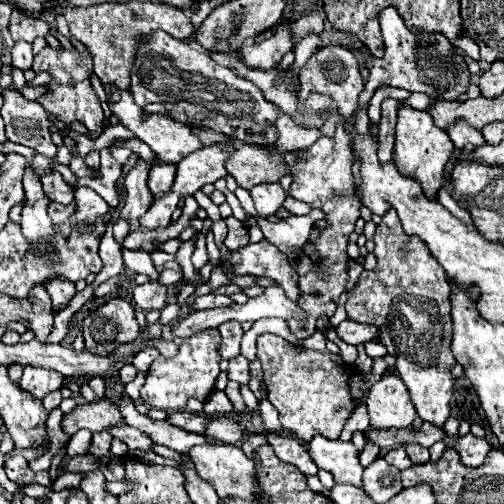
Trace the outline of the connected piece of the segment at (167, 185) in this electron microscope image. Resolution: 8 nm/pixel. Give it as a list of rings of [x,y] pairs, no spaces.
[[[160,162],[150,170],[148,176],[148,188],[152,190],[154,196],[160,196],[172,188],[172,180],[176,176],[176,166]]]

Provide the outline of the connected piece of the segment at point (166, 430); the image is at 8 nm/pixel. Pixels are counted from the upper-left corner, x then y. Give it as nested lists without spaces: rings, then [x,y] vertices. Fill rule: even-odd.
[[[124,396],[118,402],[118,408],[120,408],[120,414],[124,416],[124,422],[128,426],[134,426],[140,432],[144,432],[154,444],[168,446],[168,448],[172,448],[176,452],[182,452],[182,454],[186,454],[196,444],[204,444],[204,436],[202,434],[186,432],[186,430],[176,428],[176,426],[172,426],[168,422],[156,422],[156,420],[152,420],[148,416],[138,414],[128,396]]]

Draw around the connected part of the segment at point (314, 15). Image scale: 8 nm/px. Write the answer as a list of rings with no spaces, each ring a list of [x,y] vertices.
[[[314,6],[314,8],[308,10],[306,14],[302,14],[300,20],[296,20],[296,22],[292,24],[294,42],[300,42],[306,34],[322,34],[324,22],[326,22],[326,12],[324,12],[324,8],[322,8],[322,6]]]

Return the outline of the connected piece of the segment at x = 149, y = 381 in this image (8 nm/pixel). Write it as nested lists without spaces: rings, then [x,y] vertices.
[[[208,328],[208,330],[200,332],[200,334],[194,334],[194,336],[186,338],[180,344],[178,354],[174,358],[158,356],[152,362],[150,370],[146,372],[146,382],[140,388],[140,400],[146,402],[152,408],[166,410],[168,414],[184,410],[186,402],[190,398],[198,398],[198,400],[206,402],[206,398],[214,390],[216,378],[220,374],[218,342],[220,342],[220,332],[216,328]]]

